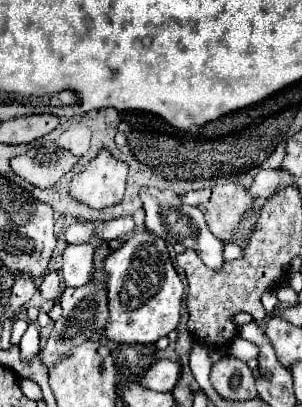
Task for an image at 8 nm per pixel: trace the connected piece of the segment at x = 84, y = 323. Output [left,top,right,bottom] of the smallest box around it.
[40,283,108,367]

